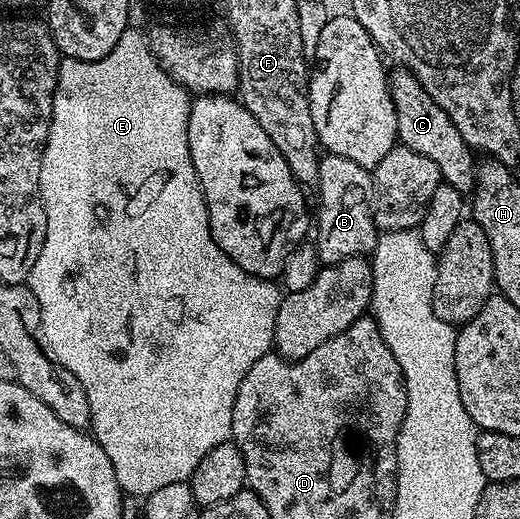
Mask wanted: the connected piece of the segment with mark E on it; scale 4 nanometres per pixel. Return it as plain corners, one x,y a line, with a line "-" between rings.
136,28
125,30
113,51
94,62
62,57
53,97
51,124
39,168
39,188
41,202
45,205
47,232
43,248
39,248
39,256
35,256
33,261
27,285
39,304
41,342
47,353
60,366
67,368
67,372
71,372
79,384
83,384
83,392
87,392
91,433
103,452
107,452
107,460
111,460
111,468
115,468
115,480
126,495
144,496
167,484
188,482
199,460
203,460
211,448
232,439
231,412
235,408
239,384
243,384
243,376
247,376
251,364
274,349
275,318
283,297
276,281
256,278
254,274
239,268
239,264
235,264
211,236
207,204
197,179
195,164
191,164
191,152
187,144
190,101
185,87
157,63
157,58
149,49
148,37
142,31
140,34

